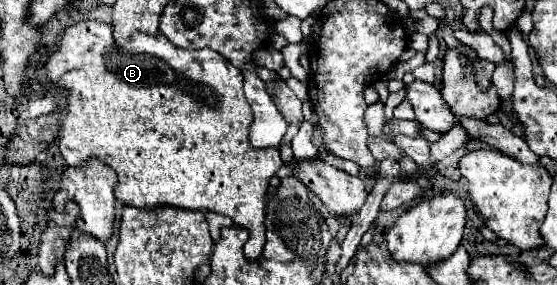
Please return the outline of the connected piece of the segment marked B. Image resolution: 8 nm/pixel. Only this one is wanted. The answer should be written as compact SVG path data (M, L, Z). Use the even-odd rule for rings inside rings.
M88 20L88 22L78 22L72 28L68 28L62 36L62 42L58 44L56 52L48 58L46 62L46 70L48 70L48 78L52 82L56 82L58 86L70 90L68 96L68 114L66 120L62 122L60 128L60 152L64 156L64 160L68 162L68 166L84 166L90 158L96 158L104 164L108 164L110 168L114 168L114 172L118 174L118 192L116 192L116 200L124 206L134 206L138 210L156 210L158 206L172 206L172 208L182 208L182 210L204 210L204 212L216 212L222 216L228 216L234 220L236 226L242 226L248 230L250 238L244 244L244 256L248 258L248 262L254 262L262 250L264 250L264 242L266 242L266 228L264 228L264 218L266 218L266 194L268 194L268 186L270 186L270 178L282 168L282 160L280 160L280 148L252 148L250 146L250 126L254 122L250 104L244 98L242 92L242 72L238 68L234 68L226 58L222 58L218 52L206 48L206 50L180 50L174 48L162 34L158 38L152 38L152 52L150 50L140 50L142 46L138 46L136 42L130 46L118 46L114 44L112 38L112 28L108 24L96 22L96 20Z

